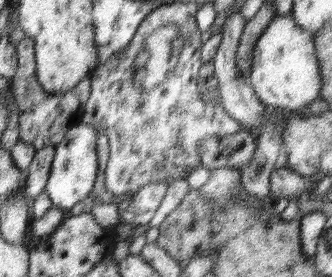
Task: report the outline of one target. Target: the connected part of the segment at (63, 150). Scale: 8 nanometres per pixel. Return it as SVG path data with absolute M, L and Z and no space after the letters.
M81 122L71 127L61 142L55 146L50 175L44 189L50 196L52 206L68 212L77 202L92 194L98 173L96 134L94 126Z

